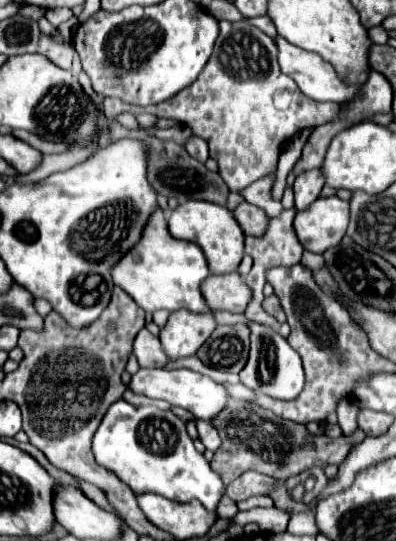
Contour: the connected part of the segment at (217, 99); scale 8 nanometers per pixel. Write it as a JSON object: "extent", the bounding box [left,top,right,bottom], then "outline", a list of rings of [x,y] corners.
{"extent":[104,20,342,190],"outline":[[[246,20],[220,22],[220,36],[216,40],[212,58],[204,72],[166,102],[138,108],[120,102],[118,98],[104,98],[104,114],[116,120],[118,114],[130,112],[134,116],[148,112],[158,118],[174,118],[184,122],[202,136],[210,146],[210,158],[218,162],[218,174],[230,190],[242,190],[252,182],[272,174],[278,164],[280,146],[292,138],[302,126],[316,128],[340,116],[342,106],[314,102],[300,92],[296,82],[288,78],[278,66],[278,46],[274,38],[264,34]]]}

